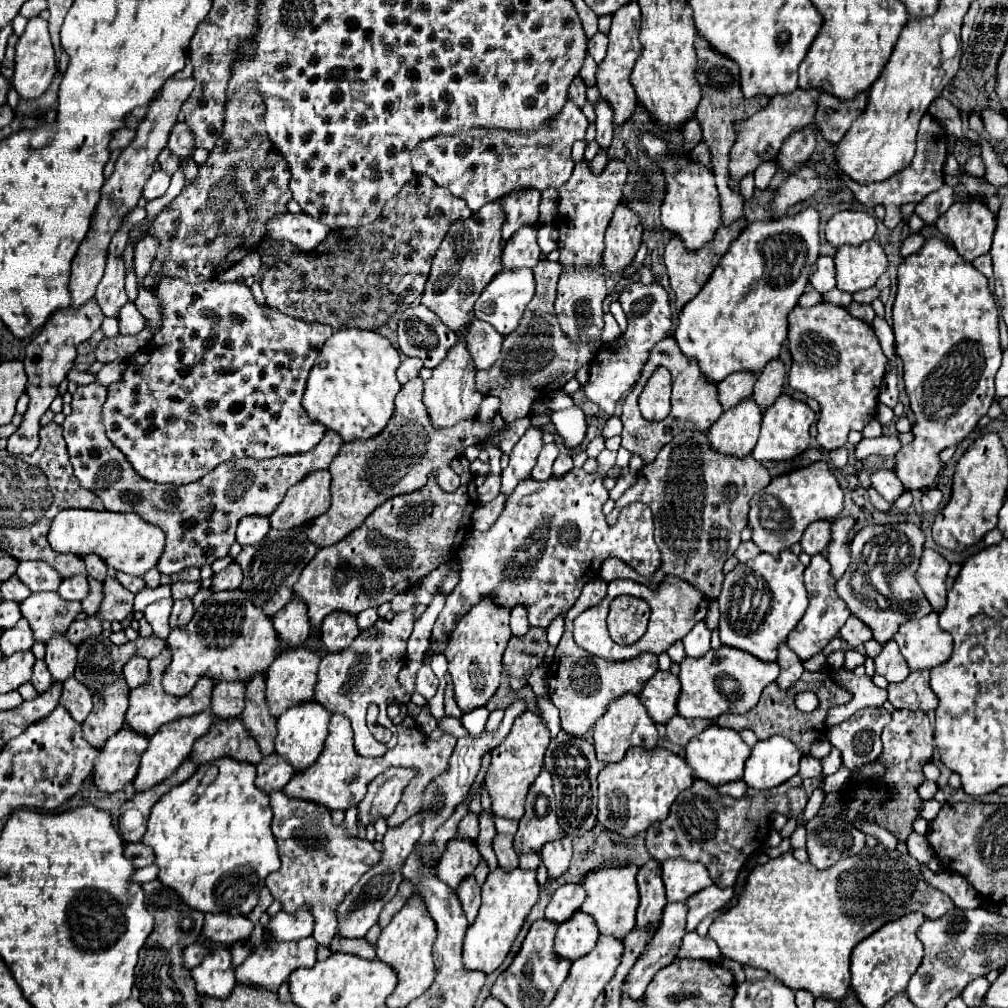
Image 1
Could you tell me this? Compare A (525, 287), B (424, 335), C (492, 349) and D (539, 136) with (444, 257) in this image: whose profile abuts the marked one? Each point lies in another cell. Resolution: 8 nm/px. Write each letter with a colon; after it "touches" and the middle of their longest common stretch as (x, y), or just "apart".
A: touches (482, 291)
B: touches (438, 317)
C: touches (469, 323)
D: touches (486, 203)

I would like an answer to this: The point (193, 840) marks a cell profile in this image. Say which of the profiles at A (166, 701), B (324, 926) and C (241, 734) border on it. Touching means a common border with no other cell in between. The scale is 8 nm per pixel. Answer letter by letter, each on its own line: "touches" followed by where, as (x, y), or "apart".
A: apart
B: touches (274, 838)
C: touches (235, 759)

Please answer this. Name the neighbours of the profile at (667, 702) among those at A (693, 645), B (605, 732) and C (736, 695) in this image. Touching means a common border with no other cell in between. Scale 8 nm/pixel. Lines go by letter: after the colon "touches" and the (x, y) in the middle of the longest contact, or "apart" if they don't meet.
A: apart
B: touches (645, 709)
C: touches (678, 695)

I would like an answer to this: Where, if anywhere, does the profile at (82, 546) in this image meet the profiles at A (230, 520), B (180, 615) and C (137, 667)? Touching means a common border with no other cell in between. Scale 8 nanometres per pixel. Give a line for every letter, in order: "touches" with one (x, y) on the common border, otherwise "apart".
A: touches (147, 521)
B: apart
C: apart

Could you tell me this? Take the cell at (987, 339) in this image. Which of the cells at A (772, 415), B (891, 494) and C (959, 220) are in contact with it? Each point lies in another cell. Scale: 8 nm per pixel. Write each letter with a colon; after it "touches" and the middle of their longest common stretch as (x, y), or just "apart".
A: apart
B: touches (899, 479)
C: touches (957, 251)

